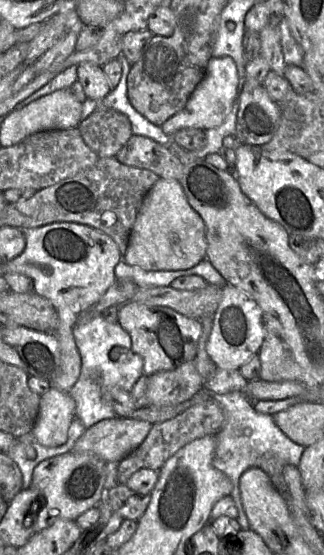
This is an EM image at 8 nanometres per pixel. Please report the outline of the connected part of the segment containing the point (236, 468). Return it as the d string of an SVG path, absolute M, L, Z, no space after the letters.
M241 390L224 394L212 394L217 404L222 408L225 421L215 434L216 449L212 460L213 466L223 472L232 483L230 496L238 510L237 520L242 529L250 529L246 515L239 481L241 475L250 467L255 466L256 460L266 453L273 453L290 464L297 465L305 446L292 441L275 423L273 415L258 413L253 406L255 400L250 399Z

